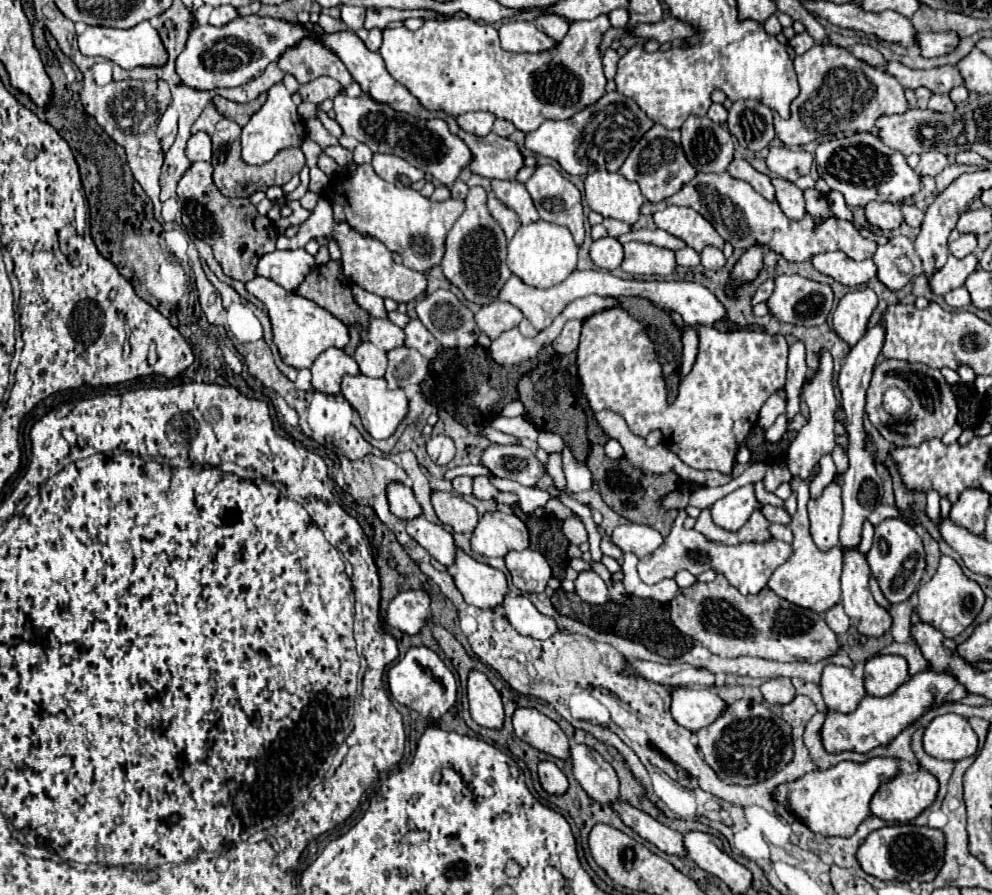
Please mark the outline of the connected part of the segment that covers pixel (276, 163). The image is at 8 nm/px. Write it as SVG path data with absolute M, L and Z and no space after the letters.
M222 117L216 125L214 135L212 135L214 155L212 155L210 163L214 167L214 183L220 187L220 191L226 197L250 197L252 193L268 189L272 185L284 185L296 173L300 173L300 169L304 167L304 153L300 149L284 149L264 167L252 167L252 165L244 163L242 155L240 155L240 131L242 131L240 125Z

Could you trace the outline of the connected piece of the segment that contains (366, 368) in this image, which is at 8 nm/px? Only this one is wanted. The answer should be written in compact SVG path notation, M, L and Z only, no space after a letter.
M362 343L354 353L354 361L358 363L362 375L384 377L384 373L386 373L386 363L388 363L386 353L380 351L372 343Z

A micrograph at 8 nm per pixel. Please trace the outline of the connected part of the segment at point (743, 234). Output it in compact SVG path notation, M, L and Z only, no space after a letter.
M726 171L724 173L696 173L696 177L684 185L682 191L678 191L672 199L666 199L664 203L644 203L642 213L656 213L664 209L666 205L686 205L698 211L704 219L708 219L714 229L720 233L720 237L736 249L748 249L752 243L764 243L764 247L780 253L784 259L792 263L802 263L818 253L824 251L844 251L850 259L862 261L874 255L876 243L862 237L860 231L850 223L836 217L826 219L820 227L814 227L810 215L806 215L802 221L790 221L782 209L776 203L766 201L760 193L752 189L750 183L732 179Z

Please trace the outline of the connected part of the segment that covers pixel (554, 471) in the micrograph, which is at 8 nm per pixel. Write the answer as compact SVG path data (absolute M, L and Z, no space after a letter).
M548 453L548 475L554 479L554 483L560 491L566 491L566 479L564 479L562 461L560 461L558 453Z

